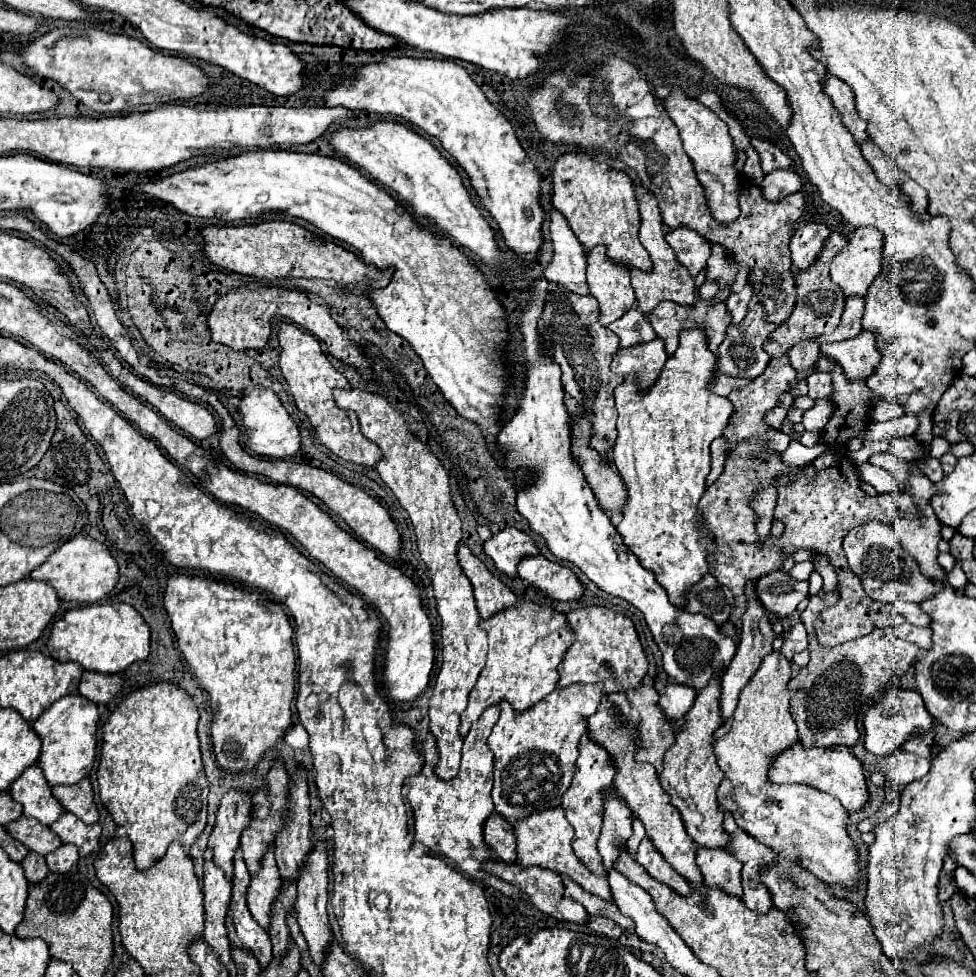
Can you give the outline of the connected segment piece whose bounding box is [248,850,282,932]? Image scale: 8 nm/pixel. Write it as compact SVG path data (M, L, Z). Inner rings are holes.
M270 850L262 860L262 870L256 876L252 876L252 882L248 888L248 908L254 920L268 932L270 932L272 904L280 894L280 884L282 882L274 862L274 852Z

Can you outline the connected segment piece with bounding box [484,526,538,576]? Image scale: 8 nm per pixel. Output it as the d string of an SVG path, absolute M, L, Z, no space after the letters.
M508 526L494 534L494 538L484 542L484 552L494 560L498 570L508 576L516 576L516 566L520 558L536 556L538 548L526 532Z

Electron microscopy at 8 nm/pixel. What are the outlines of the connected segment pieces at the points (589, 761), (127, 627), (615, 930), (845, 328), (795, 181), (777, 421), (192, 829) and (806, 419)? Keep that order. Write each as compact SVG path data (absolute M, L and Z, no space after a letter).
M584 734L582 740L580 740L580 756L576 760L576 774L574 774L574 780L572 780L570 788L562 796L562 808L566 810L568 822L576 830L576 836L574 836L574 852L576 852L576 856L580 858L580 862L592 874L596 874L600 878L608 878L608 872L602 866L602 860L600 860L596 842L598 842L598 834L602 830L604 792L612 786L614 774L616 774L616 768L612 766L612 760L606 754L606 750L602 746L598 746L596 742L592 742L588 738L588 734Z
M92 604L68 610L54 626L48 640L50 656L58 662L80 662L86 670L102 674L124 672L132 662L150 654L150 628L130 604Z
M590 916L588 926L598 932L598 934L606 934L610 938L618 938L622 934L622 928L618 924L614 924L614 920L604 918L604 916Z
M850 296L846 300L844 306L844 314L840 324L834 328L834 332L830 336L822 336L818 338L820 344L822 342L836 342L836 340L846 340L846 338L854 338L854 334L858 334L862 330L860 320L862 320L862 310L864 310L864 296Z
M788 168L788 170L774 170L774 172L764 176L760 188L762 188L762 194L768 200L780 200L786 194L798 192L802 188L802 178L792 168Z
M775 407L765 415L764 419L774 429L778 430L778 428L780 428L781 430L785 417L786 409L781 407Z
M152 684L132 692L114 714L106 720L102 732L102 750L98 766L100 800L108 808L114 822L126 828L134 846L134 862L138 870L148 870L168 850L172 842L180 842L188 852L206 826L208 816L208 782L196 736L198 710L192 698L174 684Z
M816 400L814 406L810 410L806 410L804 416L802 416L804 428L810 432L820 433L822 426L825 426L828 422L833 409L830 400Z

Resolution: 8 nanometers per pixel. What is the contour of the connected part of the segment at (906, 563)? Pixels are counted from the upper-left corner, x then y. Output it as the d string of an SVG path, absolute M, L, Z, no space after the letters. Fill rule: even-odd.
M870 522L866 526L852 528L844 538L844 552L850 564L850 570L862 580L864 592L878 602L896 602L896 600L908 600L908 602L924 602L938 594L938 590L944 588L944 582L934 578L924 578L924 574L918 570L918 562L912 560L912 556L898 544L898 538L892 536L892 530L886 524Z

